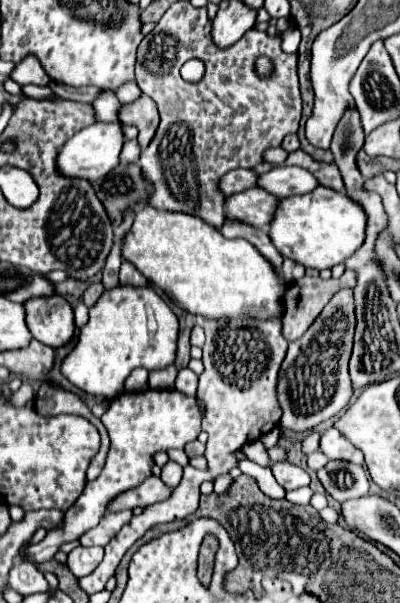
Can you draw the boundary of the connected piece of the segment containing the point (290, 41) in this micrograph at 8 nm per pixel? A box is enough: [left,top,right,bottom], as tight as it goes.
[281,27,301,53]

